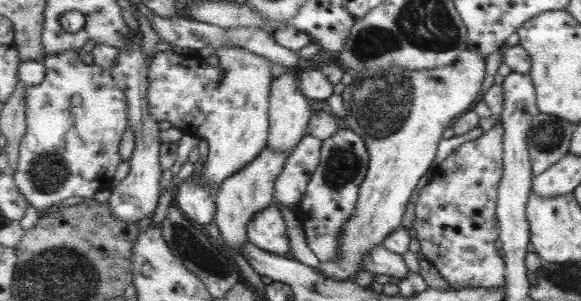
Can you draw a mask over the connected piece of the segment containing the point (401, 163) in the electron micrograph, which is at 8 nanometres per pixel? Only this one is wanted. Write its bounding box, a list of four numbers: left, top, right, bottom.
[316,50,487,282]

